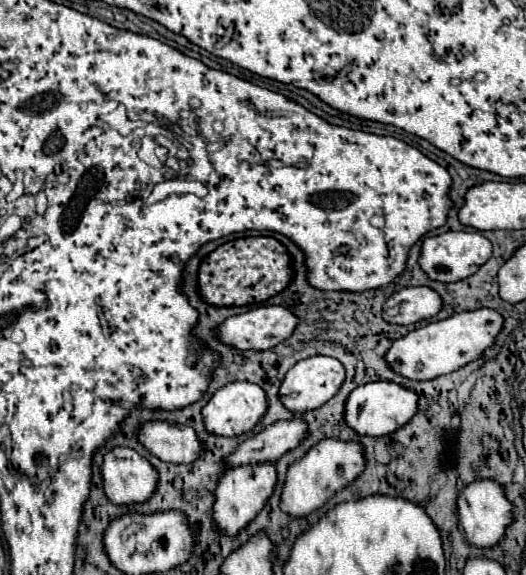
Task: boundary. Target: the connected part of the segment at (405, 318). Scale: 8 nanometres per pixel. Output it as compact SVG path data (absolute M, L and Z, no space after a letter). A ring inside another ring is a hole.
M406 287L384 303L384 321L410 325L434 317L442 309L440 295L430 287Z

